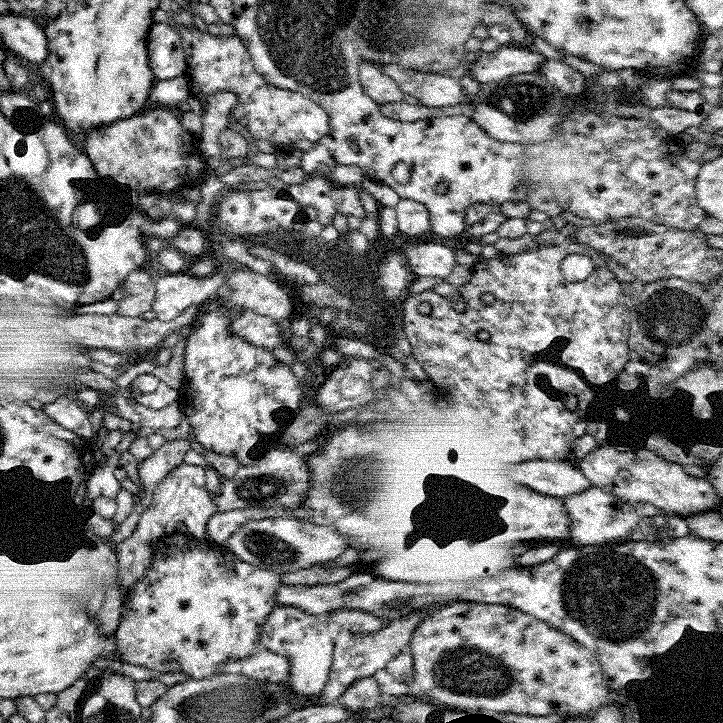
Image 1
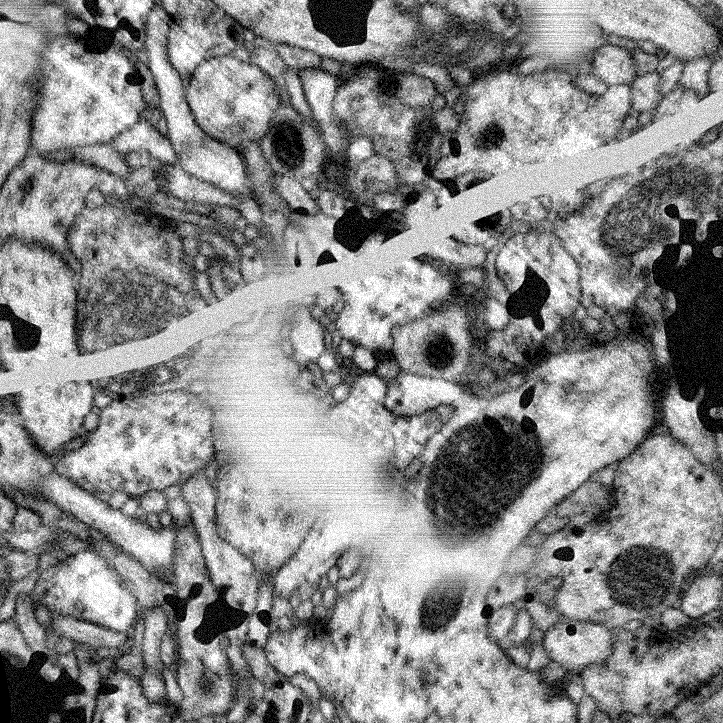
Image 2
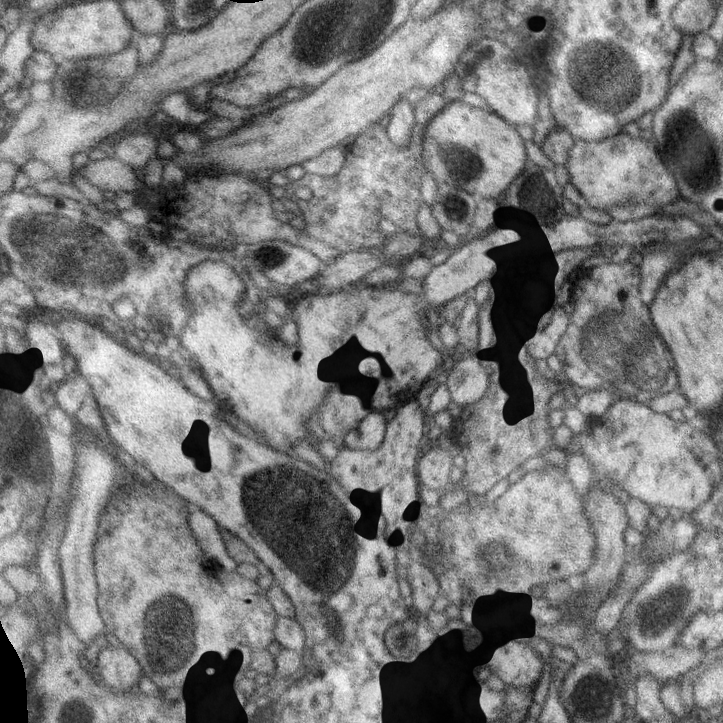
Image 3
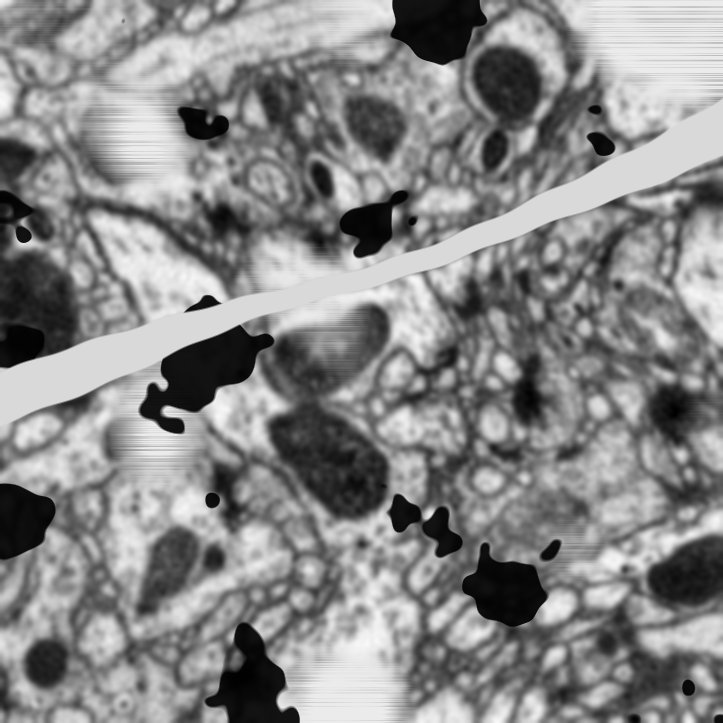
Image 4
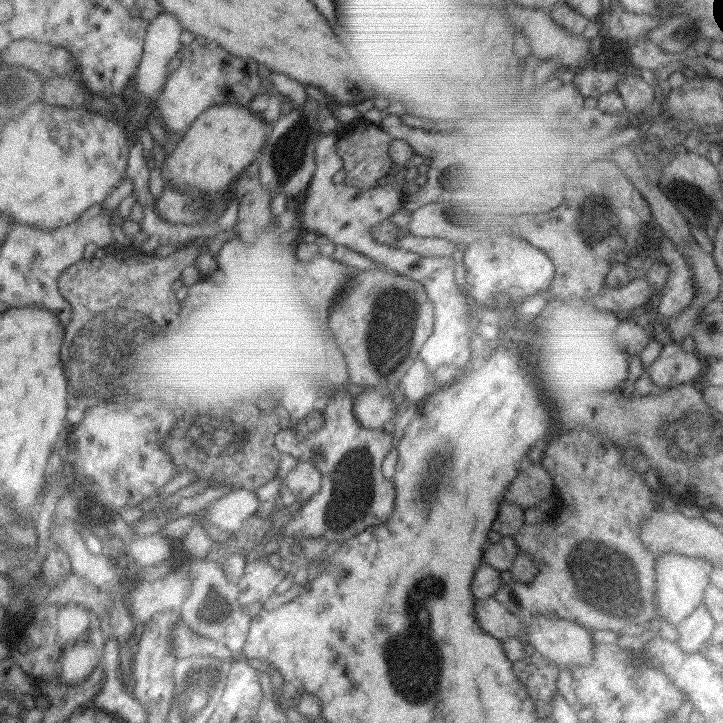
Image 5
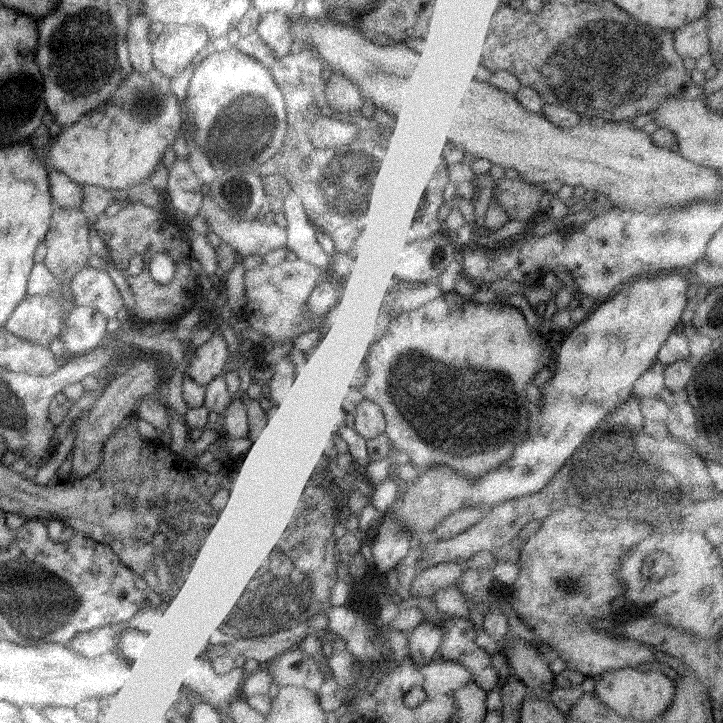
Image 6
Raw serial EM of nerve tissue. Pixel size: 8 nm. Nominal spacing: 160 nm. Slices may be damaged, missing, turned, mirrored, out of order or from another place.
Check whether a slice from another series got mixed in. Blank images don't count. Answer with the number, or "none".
1

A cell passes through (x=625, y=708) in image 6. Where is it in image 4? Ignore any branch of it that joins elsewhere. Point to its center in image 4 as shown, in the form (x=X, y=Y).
(x=103, y=638)

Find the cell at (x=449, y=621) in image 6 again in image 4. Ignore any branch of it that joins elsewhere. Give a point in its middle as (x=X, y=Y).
(x=269, y=623)

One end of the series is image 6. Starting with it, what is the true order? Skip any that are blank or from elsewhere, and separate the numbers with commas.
6, 4, 3, 2, 5

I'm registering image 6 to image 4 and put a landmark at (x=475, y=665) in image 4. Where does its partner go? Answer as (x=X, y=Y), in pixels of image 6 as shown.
(x=268, y=718)

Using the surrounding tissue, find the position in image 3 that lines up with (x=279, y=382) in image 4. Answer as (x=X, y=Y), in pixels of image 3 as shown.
(x=240, y=452)

